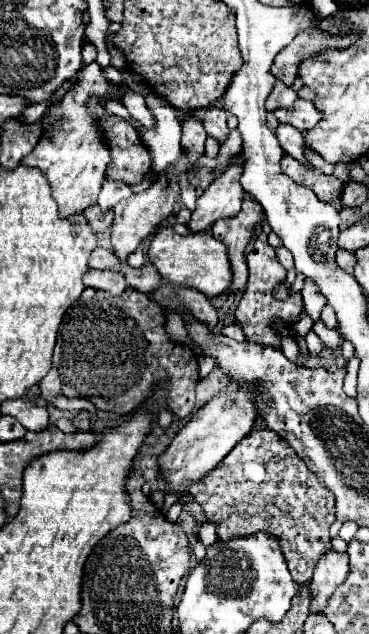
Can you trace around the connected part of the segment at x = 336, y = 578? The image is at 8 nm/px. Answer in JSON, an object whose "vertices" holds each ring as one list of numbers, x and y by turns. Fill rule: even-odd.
{"vertices":[[329,551,323,555,323,559,317,561,313,579,309,581,313,613,323,613,323,607,327,607,327,599,333,595,335,587,343,583,343,579,347,577,347,571,349,571,347,553]]}

